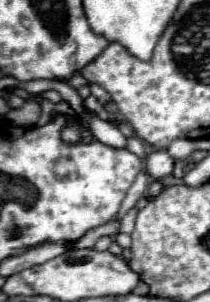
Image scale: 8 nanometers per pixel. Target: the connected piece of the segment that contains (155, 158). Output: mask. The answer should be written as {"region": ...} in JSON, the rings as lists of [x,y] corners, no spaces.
{"region":[[[153,150],[147,156],[147,174],[155,180],[161,180],[173,172],[173,158],[167,150]]]}

